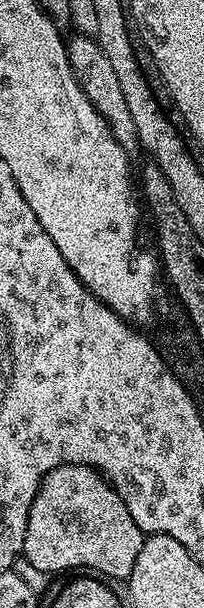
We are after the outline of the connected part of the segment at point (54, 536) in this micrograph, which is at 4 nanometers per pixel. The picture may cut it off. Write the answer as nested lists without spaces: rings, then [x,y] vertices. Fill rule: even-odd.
[[[60,465],[59,467],[55,467],[55,471],[51,471],[48,473],[42,480],[41,480],[41,486],[39,487],[39,491],[35,495],[35,499],[31,503],[31,511],[27,515],[27,531],[25,532],[25,547],[23,550],[23,555],[25,556],[26,559],[28,559],[32,566],[37,567],[39,571],[43,571],[47,573],[48,575],[55,575],[55,573],[59,571],[65,571],[67,569],[73,569],[69,571],[75,571],[78,569],[75,569],[77,567],[81,567],[83,571],[90,571],[90,570],[95,570],[95,571],[103,571],[106,573],[107,576],[111,578],[119,578],[119,579],[128,579],[128,577],[131,575],[133,568],[135,567],[135,559],[139,559],[139,547],[143,547],[143,543],[145,542],[146,534],[142,533],[141,528],[137,526],[135,523],[135,519],[131,519],[131,511],[127,511],[127,507],[123,503],[123,499],[119,499],[119,495],[114,491],[112,485],[109,484],[108,481],[105,480],[104,477],[101,476],[100,473],[97,472],[97,470],[91,468],[89,465]]]

